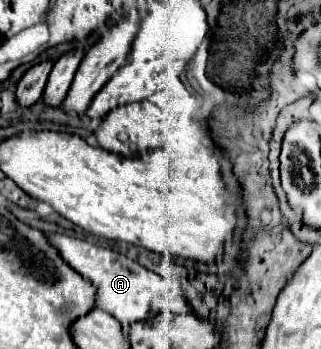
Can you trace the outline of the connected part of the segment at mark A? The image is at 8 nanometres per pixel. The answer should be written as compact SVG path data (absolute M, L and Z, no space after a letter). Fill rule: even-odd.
M46 233L46 237L48 241L52 241L52 245L56 245L60 257L64 257L64 261L72 265L72 269L76 269L86 281L90 281L96 287L98 307L110 313L122 325L146 319L150 309L170 309L172 313L190 313L190 307L182 297L182 289L178 281L162 279L158 273L148 271L140 263L112 249L104 249L88 241L60 235L60 233Z

